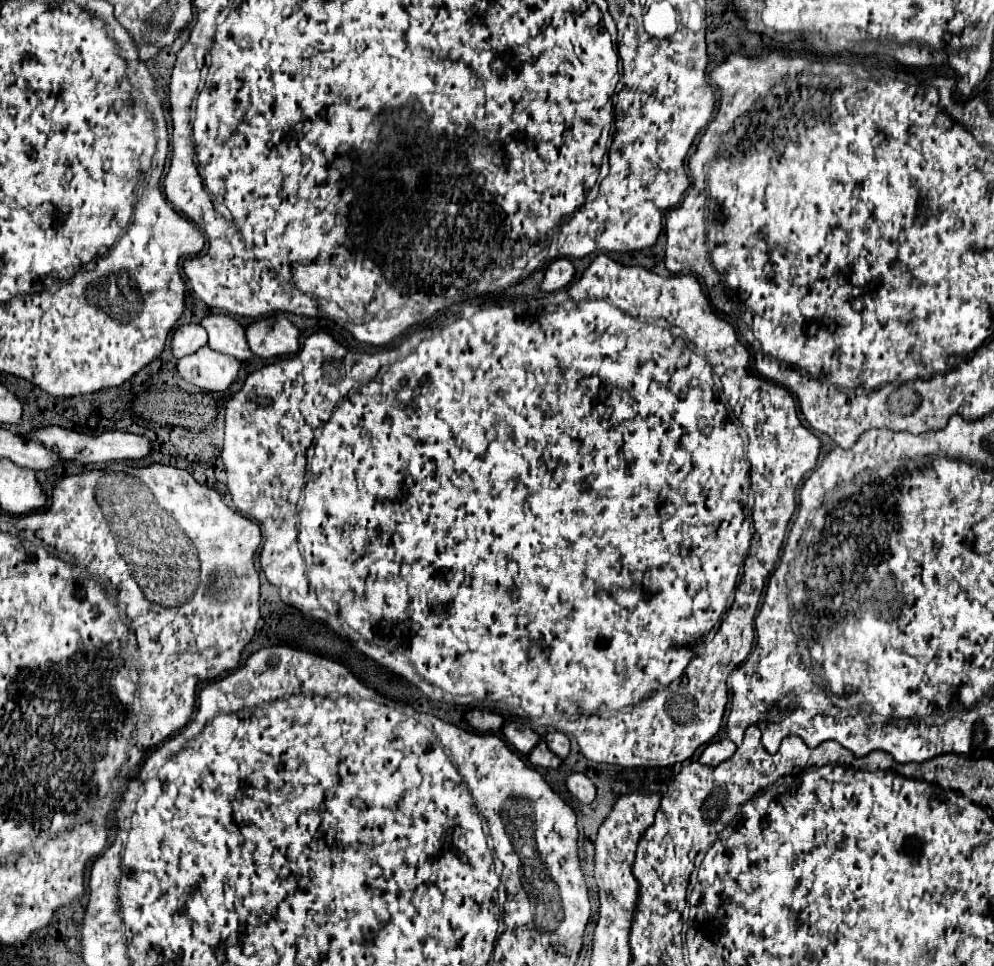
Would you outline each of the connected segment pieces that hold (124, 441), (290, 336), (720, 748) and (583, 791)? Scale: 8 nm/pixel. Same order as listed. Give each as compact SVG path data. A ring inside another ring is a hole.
M52 425L52 427L46 427L46 429L32 431L28 437L44 441L44 445L48 445L48 447L58 447L58 451L64 459L78 461L78 463L106 463L106 461L130 461L130 459L138 461L138 459L144 459L152 451L152 441L150 439L146 439L142 435L122 433L122 431L108 431L108 433L92 437L92 435L82 435L82 433Z
M264 317L246 329L246 339L254 355L262 359L296 353L300 347L300 331L286 317Z
M722 739L722 741L716 741L716 743L710 743L702 755L700 755L700 763L702 765L710 765L710 767L716 767L718 763L730 759L736 751L736 745L730 741L730 739Z
M572 773L566 781L566 787L568 791L580 801L580 803L592 803L594 797L596 797L596 787L594 783L582 775L582 773Z

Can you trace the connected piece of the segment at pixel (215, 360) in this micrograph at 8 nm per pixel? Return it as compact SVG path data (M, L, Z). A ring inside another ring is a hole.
M202 347L192 355L178 359L178 373L208 393L224 393L236 379L240 363L230 355L220 355Z

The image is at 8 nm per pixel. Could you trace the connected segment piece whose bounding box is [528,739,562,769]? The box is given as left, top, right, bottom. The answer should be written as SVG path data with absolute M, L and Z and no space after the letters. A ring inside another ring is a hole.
M540 739L540 743L536 745L536 749L532 749L532 753L528 755L530 763L534 767L544 767L544 769L558 769L562 765L562 759L556 757L546 745L544 739Z

